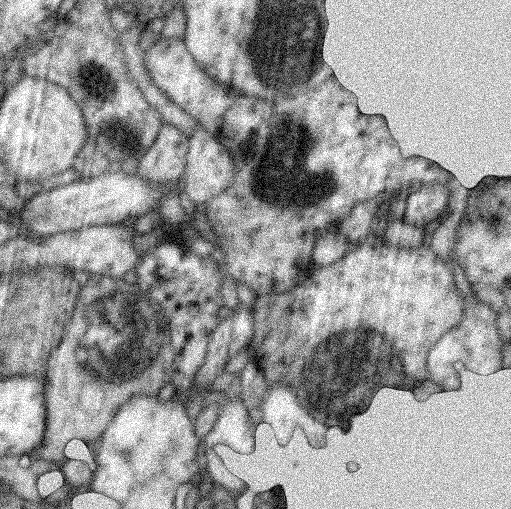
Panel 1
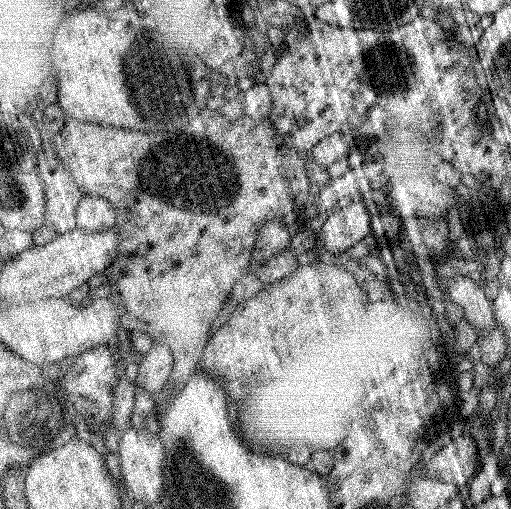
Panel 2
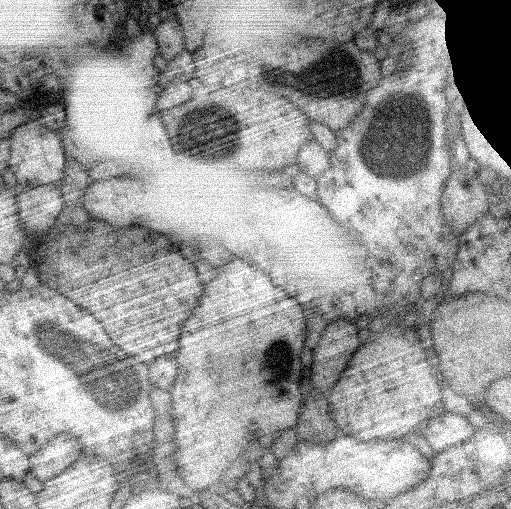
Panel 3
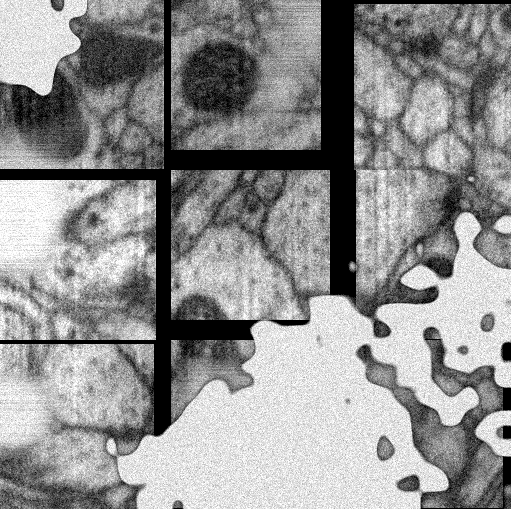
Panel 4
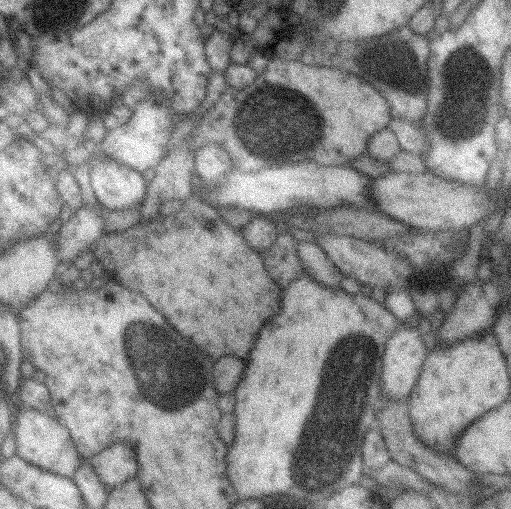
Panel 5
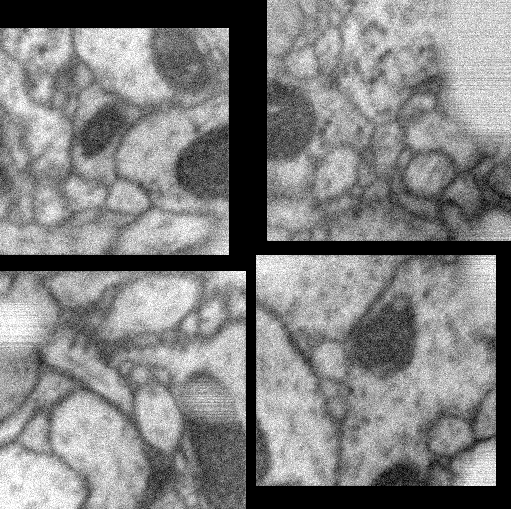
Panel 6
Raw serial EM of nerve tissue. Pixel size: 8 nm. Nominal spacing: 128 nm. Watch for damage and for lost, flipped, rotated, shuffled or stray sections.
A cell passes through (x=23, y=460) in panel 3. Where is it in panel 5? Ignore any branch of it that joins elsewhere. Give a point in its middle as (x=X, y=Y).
(x=95, y=495)

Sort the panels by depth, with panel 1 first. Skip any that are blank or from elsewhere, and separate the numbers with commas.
1, 2, 6, 5, 4, 3

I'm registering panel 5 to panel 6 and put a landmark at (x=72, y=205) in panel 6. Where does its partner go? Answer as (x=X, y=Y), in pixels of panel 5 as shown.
(x=440, y=152)

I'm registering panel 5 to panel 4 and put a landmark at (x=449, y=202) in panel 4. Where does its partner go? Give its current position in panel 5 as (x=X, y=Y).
(x=110, y=263)

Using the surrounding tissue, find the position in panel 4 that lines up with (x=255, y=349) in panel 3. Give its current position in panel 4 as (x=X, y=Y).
(x=211, y=294)

